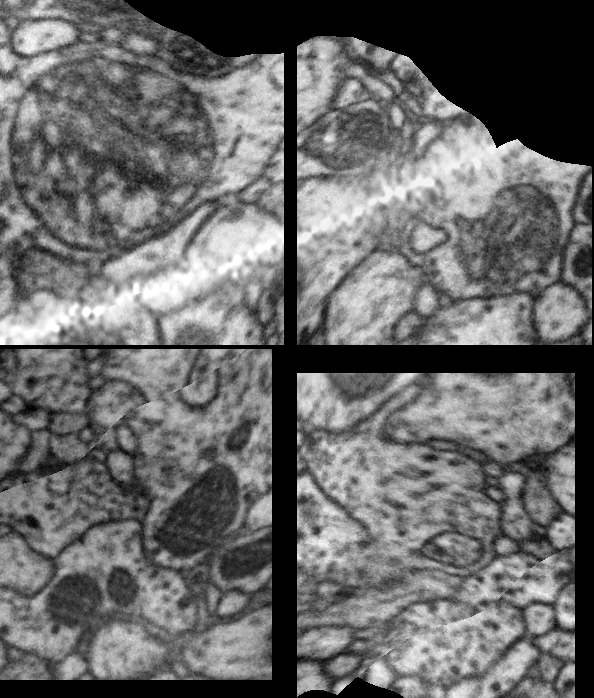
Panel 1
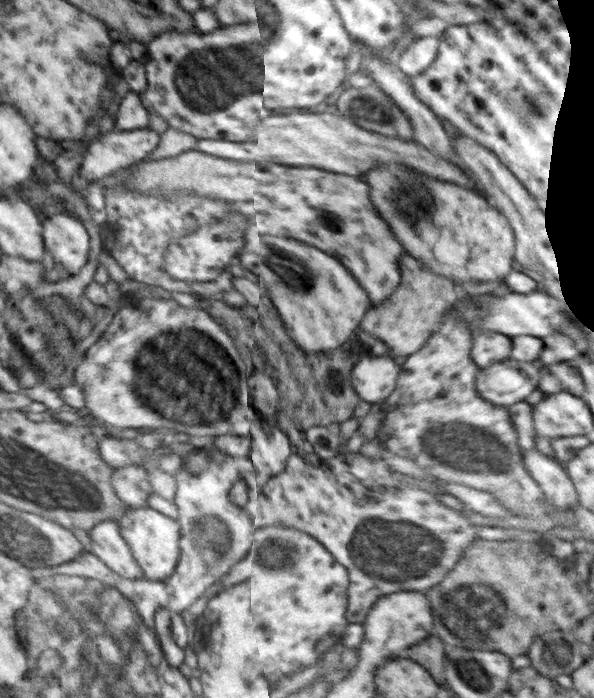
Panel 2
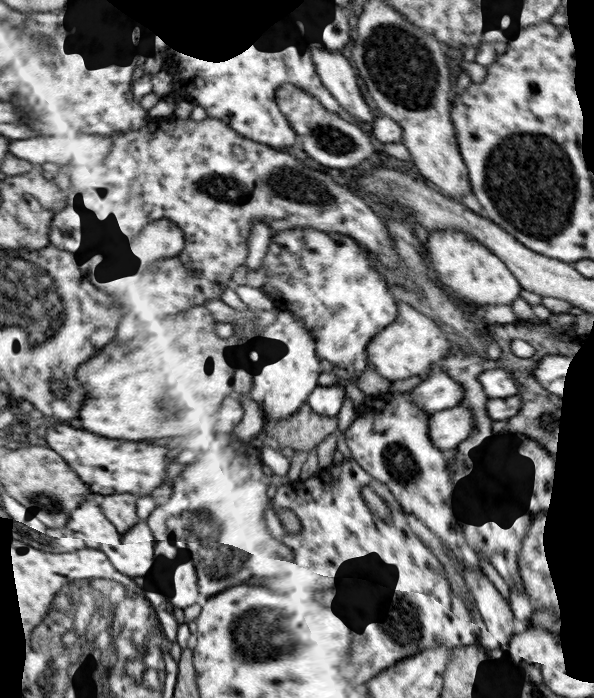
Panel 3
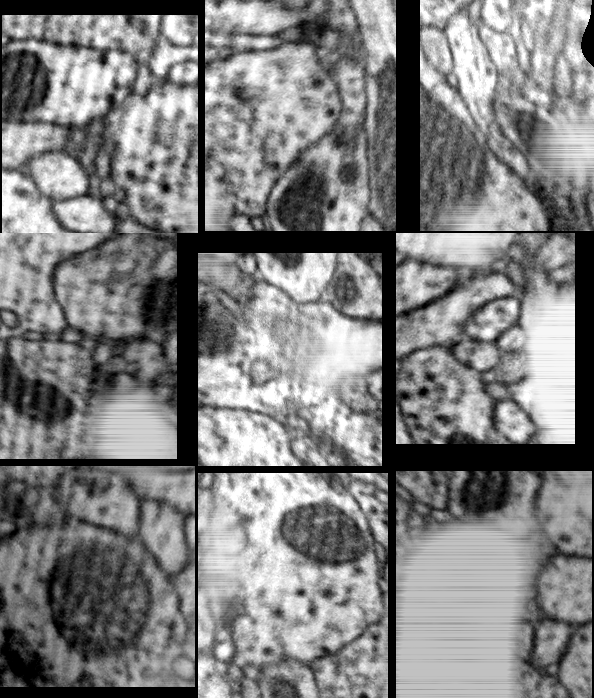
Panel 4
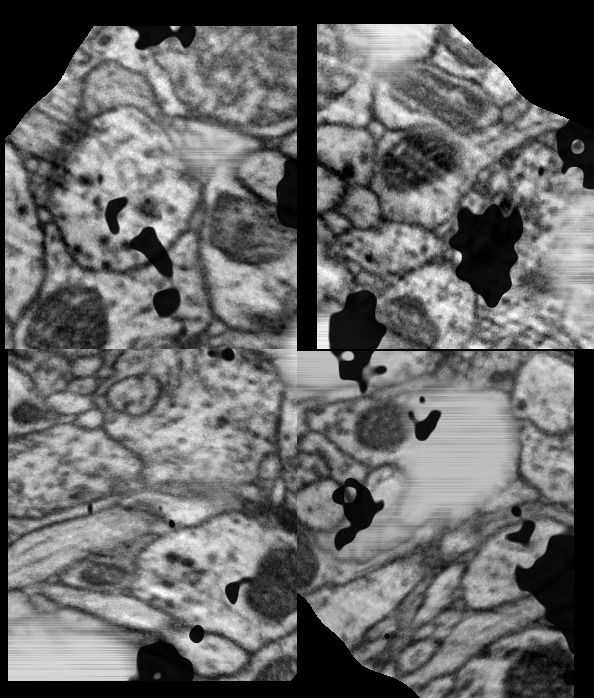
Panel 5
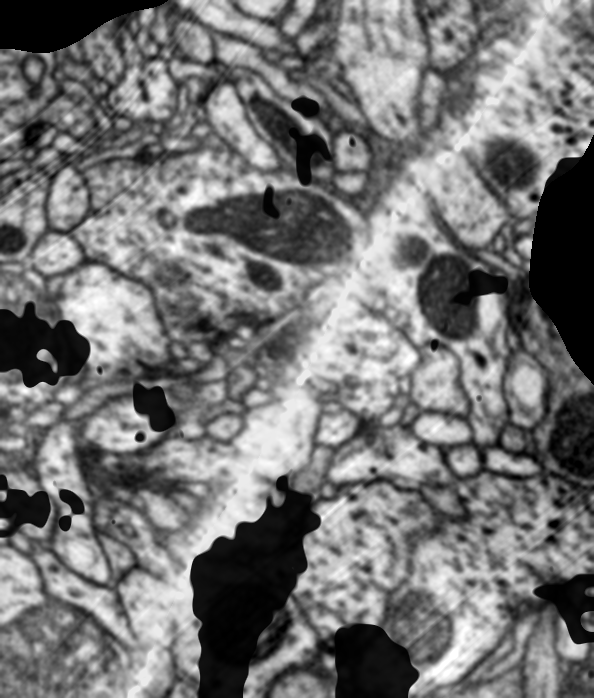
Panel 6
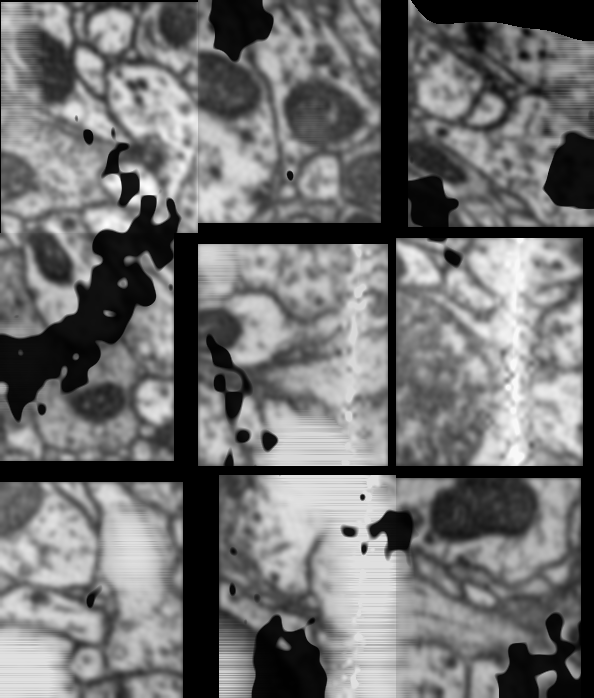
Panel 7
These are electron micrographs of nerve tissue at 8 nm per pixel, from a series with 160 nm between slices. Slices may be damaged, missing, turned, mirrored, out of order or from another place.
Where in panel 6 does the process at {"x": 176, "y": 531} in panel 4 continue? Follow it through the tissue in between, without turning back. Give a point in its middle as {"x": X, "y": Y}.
{"x": 76, "y": 545}

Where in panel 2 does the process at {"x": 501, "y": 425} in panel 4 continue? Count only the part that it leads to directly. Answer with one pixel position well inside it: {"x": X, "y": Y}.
{"x": 561, "y": 491}

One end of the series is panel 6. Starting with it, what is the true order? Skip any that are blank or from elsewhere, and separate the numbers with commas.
6, 1, 3, 5, 2, 7, 4

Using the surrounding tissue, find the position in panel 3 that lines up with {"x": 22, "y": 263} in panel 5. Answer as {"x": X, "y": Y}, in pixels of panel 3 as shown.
{"x": 396, "y": 694}

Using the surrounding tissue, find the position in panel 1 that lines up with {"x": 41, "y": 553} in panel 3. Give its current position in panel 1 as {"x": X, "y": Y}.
{"x": 266, "y": 136}

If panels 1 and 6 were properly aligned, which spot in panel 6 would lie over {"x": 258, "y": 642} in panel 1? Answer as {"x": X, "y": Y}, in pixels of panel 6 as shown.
{"x": 394, "y": 105}

